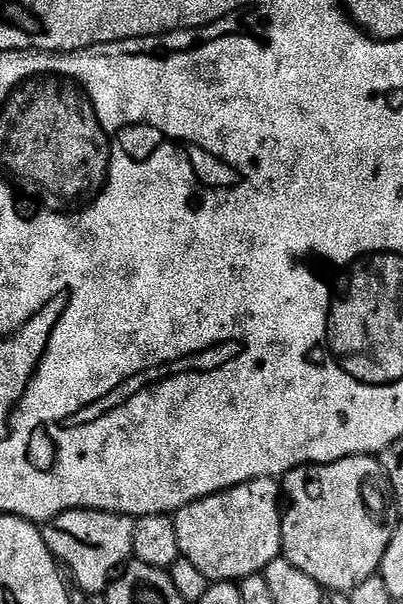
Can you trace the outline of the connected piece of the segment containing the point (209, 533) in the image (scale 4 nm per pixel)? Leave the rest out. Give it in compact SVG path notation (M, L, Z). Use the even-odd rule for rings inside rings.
M256 478L250 482L244 482L238 486L232 486L229 490L224 490L218 494L212 494L206 498L200 498L198 502L192 502L176 511L172 515L175 524L175 536L179 536L179 548L181 549L181 557L191 560L191 564L195 564L195 568L199 568L199 572L203 572L203 576L207 576L210 583L215 582L231 582L259 574L265 571L267 564L271 564L276 558L282 557L281 552L281 520L283 517L283 486L278 479L275 478Z

